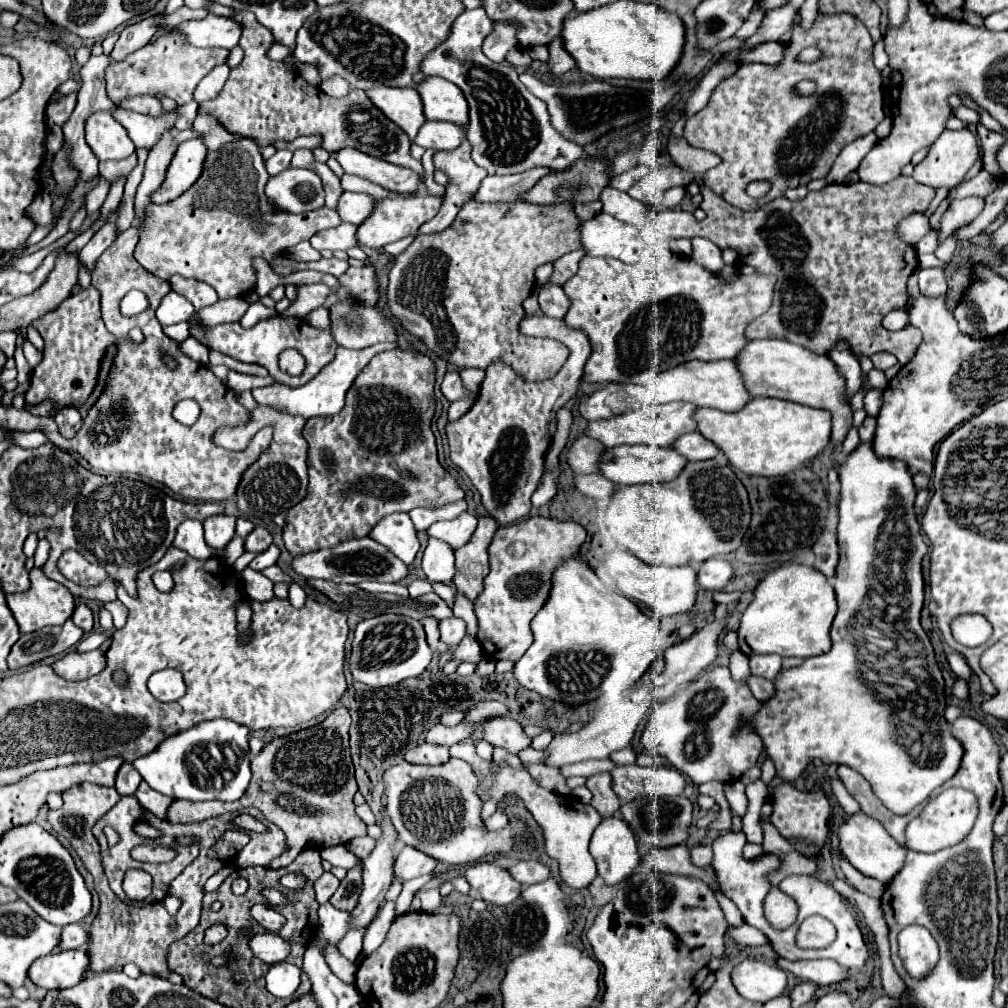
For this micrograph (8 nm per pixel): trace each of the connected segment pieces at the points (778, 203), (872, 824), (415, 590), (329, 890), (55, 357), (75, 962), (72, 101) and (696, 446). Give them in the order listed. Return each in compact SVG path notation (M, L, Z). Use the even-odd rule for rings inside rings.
M896 177L886 185L866 185L864 181L858 183L834 183L826 185L822 191L810 191L802 201L790 201L786 197L778 197L756 211L740 211L728 203L724 203L718 195L702 187L704 201L700 209L706 211L704 221L678 221L676 233L678 237L710 237L720 249L734 247L738 251L740 263L752 265L758 273L772 273L776 275L778 283L774 287L774 301L772 307L754 319L746 329L746 339L784 339L804 349L810 349L818 355L828 355L830 349L838 341L846 341L856 357L870 357L878 351L890 351L898 357L900 365L906 365L915 356L918 345L922 341L920 331L886 331L880 323L886 313L894 309L904 309L908 295L906 295L906 281L910 273L918 267L916 251L910 245L898 241L894 235L896 223L912 211L926 211L930 201L936 195L934 187L916 183L912 177ZM826 255L826 263L830 265L830 273L822 279L816 279L808 271L808 261L820 259Z
M858 813L848 817L848 821L840 827L838 831L838 839L840 839L840 849L842 855L850 861L850 865L854 869L858 869L862 875L872 877L884 885L888 885L894 875L898 875L898 869L902 869L904 859L906 859L906 847L900 847L882 827L880 821L872 819L866 813Z
M416 579L414 583L408 585L408 591L410 591L410 597L418 597L418 595L424 595L424 593L430 593L432 591L432 585L426 581L426 579Z
M324 873L316 881L316 901L318 903L326 903L336 889L338 889L338 879L332 873Z
M94 287L76 291L66 297L66 301L62 301L62 305L58 305L54 311L38 317L38 321L32 321L30 325L42 335L46 351L40 365L32 373L30 389L26 393L26 401L32 405L24 405L24 409L36 417L48 417L52 405L40 403L42 399L52 399L54 411L64 405L84 403L84 393L92 393L96 385L98 365L104 349L116 343L100 317L100 293Z
M82 949L54 951L30 967L28 979L44 989L66 989L82 981L88 969L88 955Z
M76 93L64 95L64 97L60 97L60 101L50 103L46 109L48 125L64 125L68 121L70 113L74 111L74 107L76 107Z
M698 431L694 433L684 433L682 437L678 437L678 441L674 441L672 445L678 453L682 453L682 457L686 457L688 461L704 461L704 459L712 459L720 453L720 449L704 439Z

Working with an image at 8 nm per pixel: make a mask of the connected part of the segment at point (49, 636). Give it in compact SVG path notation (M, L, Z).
M70 619L60 627L44 627L34 633L26 633L12 647L8 655L10 671L28 667L48 655L60 655L74 647L84 637L84 631L78 629Z

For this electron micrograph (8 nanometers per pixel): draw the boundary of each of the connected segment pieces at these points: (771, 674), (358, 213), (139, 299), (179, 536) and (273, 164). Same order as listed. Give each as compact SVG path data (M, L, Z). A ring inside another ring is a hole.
M752 655L750 673L764 679L774 679L780 671L780 663L782 663L782 657L778 655Z
M344 191L344 193L340 195L340 199L338 199L336 211L338 211L338 215L340 215L342 221L360 225L360 223L370 215L370 211L374 209L374 201L376 201L376 199L372 199L370 195Z
M138 290L128 292L120 302L120 310L123 315L131 316L145 311L149 302L145 294Z
M194 519L184 521L178 527L178 533L176 533L176 539L174 539L174 547L184 549L188 555L192 555L196 559L208 559L208 557L216 555L216 551L206 545L202 523L194 521Z
M288 149L276 151L270 159L266 159L266 169L268 169L268 173L270 173L270 175L278 175L280 171L288 169L290 159L292 159L292 151L288 151Z

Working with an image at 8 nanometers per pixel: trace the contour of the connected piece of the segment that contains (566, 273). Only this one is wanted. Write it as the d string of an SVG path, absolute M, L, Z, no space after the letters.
M578 249L578 251L572 251L572 253L566 253L564 257L560 257L556 263L554 263L554 273L550 277L552 283L558 283L558 285L564 285L576 271L578 271L578 261L586 255L584 249Z

